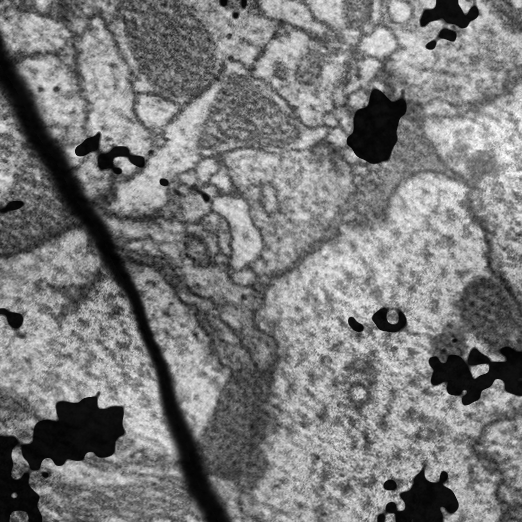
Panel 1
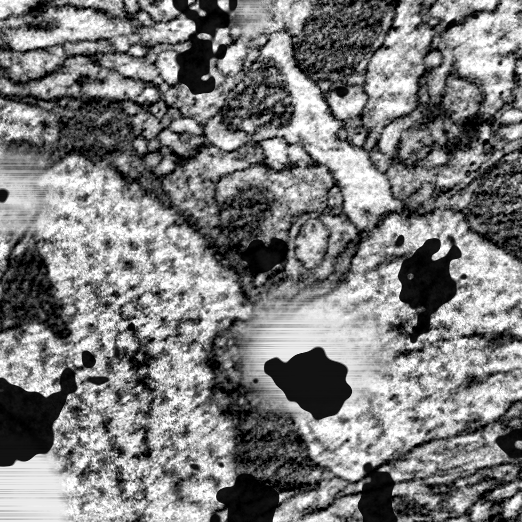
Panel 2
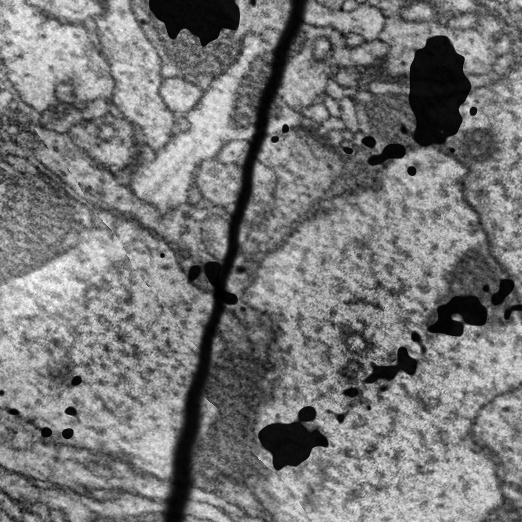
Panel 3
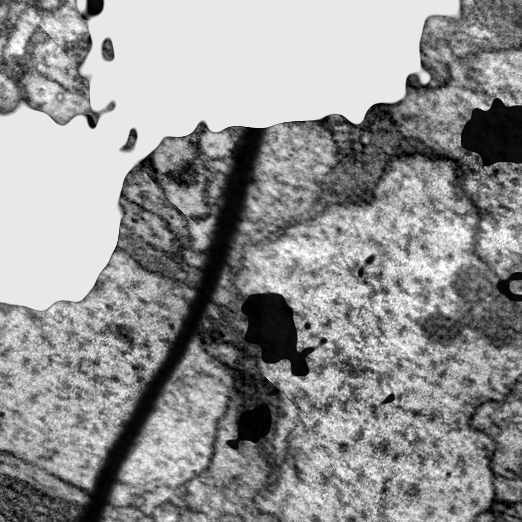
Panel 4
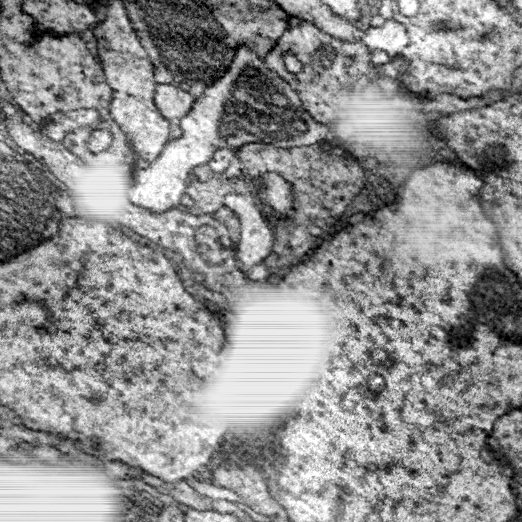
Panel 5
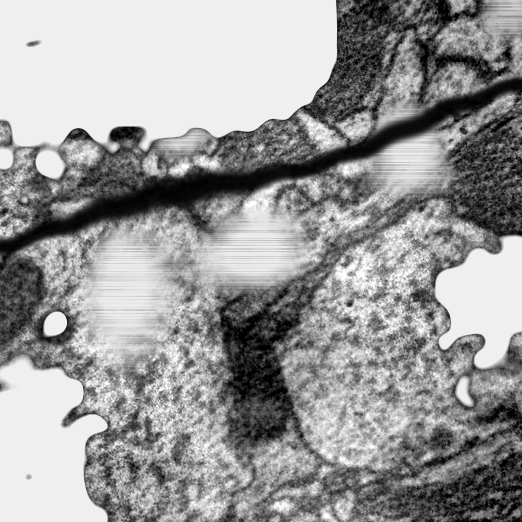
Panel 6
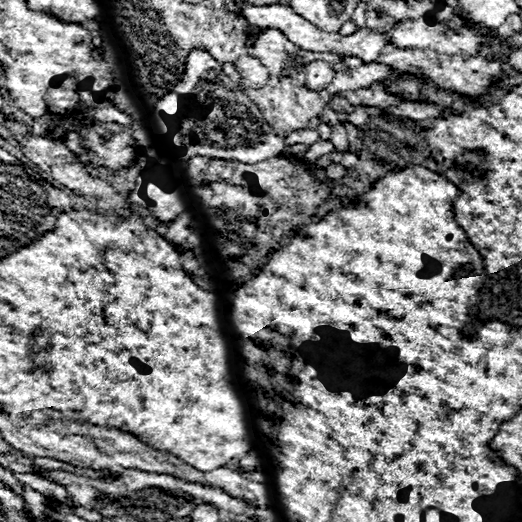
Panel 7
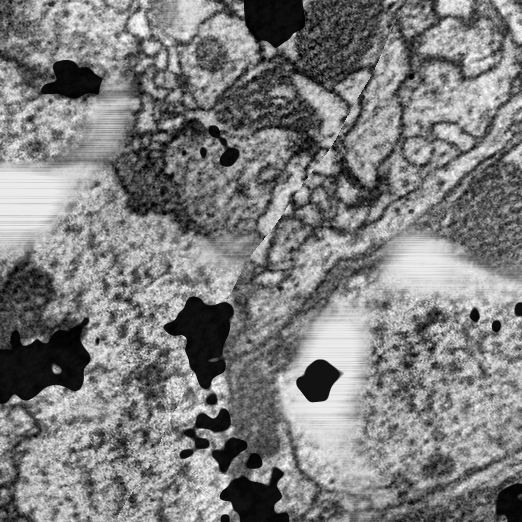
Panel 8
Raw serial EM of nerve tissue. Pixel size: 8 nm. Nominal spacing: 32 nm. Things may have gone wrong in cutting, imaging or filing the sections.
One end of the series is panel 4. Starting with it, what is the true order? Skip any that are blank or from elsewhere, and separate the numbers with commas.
4, 8, 6, 1, 5, 3, 7, 2

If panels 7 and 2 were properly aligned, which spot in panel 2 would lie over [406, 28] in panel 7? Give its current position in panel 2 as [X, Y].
[86, 19]

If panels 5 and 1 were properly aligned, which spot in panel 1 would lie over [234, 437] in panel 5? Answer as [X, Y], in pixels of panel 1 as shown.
[207, 452]

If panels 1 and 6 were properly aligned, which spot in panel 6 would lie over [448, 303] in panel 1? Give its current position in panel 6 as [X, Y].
[57, 281]

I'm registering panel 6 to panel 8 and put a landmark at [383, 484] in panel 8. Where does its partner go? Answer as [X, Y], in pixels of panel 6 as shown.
[386, 458]

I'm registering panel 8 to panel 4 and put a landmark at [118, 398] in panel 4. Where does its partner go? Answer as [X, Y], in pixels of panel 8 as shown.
[432, 386]

